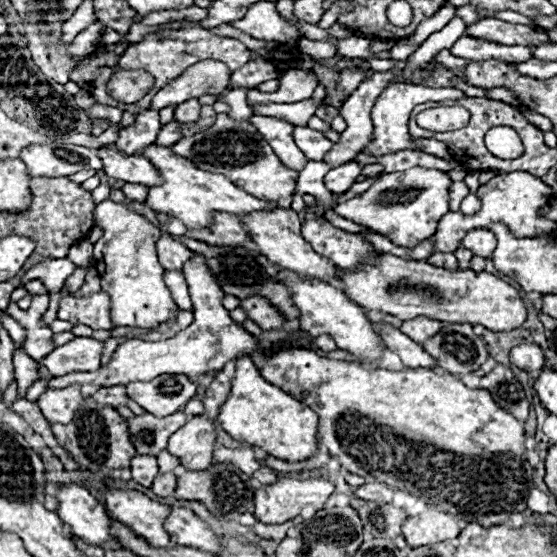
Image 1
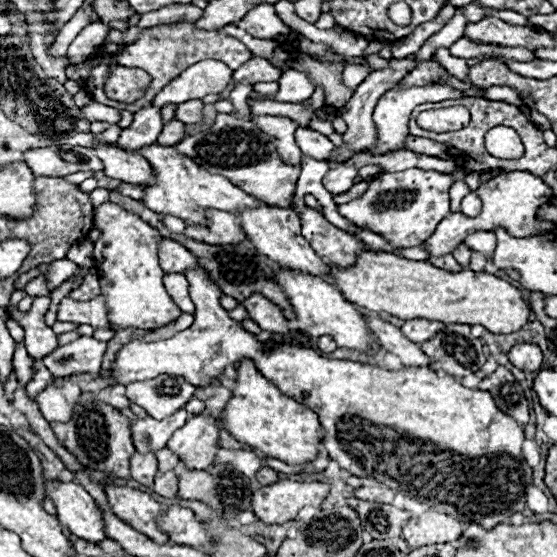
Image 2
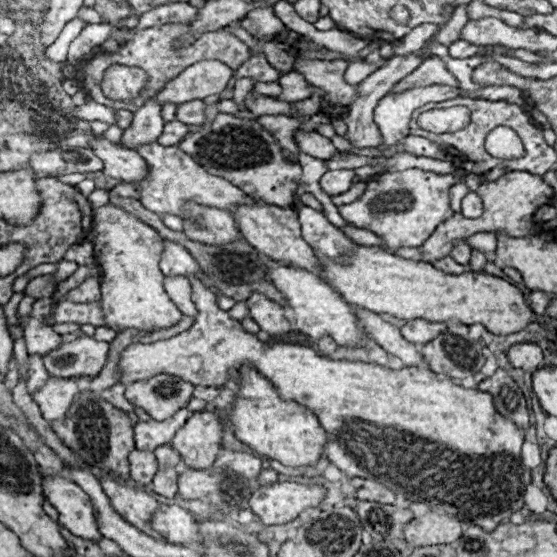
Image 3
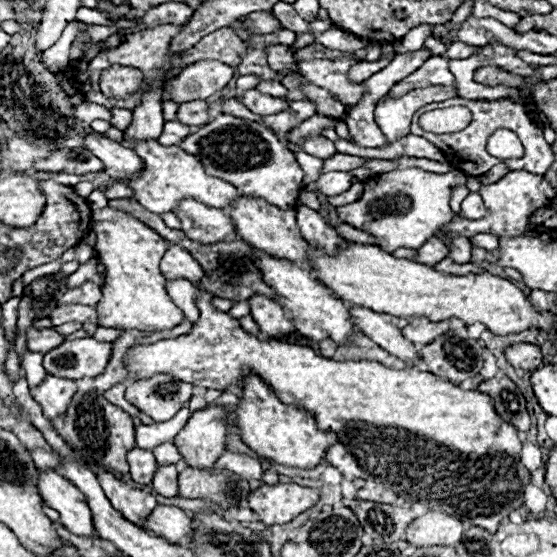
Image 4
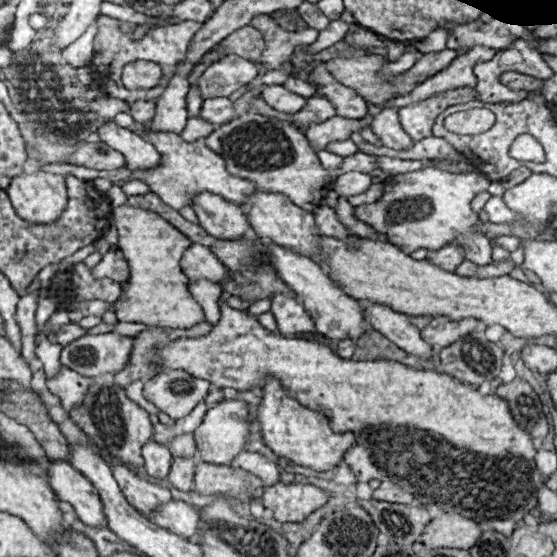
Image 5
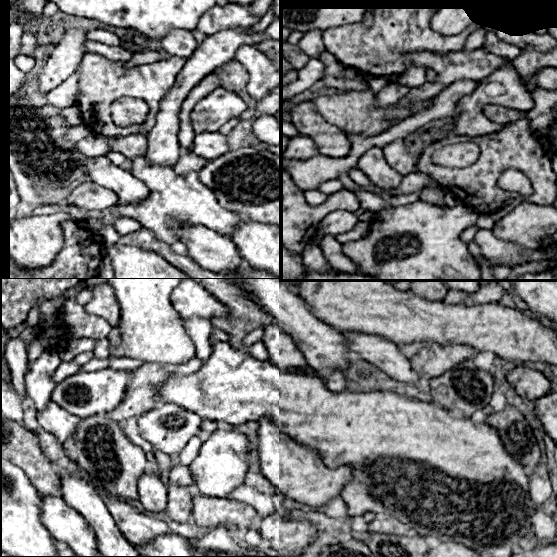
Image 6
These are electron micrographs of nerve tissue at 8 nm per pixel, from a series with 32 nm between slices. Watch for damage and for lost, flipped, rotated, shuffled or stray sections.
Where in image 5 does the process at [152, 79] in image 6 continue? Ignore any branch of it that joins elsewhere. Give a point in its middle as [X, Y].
[168, 46]

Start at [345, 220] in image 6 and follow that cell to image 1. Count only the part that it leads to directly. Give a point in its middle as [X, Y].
[339, 180]

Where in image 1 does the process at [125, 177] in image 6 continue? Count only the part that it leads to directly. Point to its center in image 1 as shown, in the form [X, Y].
[132, 169]

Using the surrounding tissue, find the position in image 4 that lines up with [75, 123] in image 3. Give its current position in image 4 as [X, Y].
[75, 123]

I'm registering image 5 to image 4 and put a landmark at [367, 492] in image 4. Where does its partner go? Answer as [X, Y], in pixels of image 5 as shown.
[382, 492]

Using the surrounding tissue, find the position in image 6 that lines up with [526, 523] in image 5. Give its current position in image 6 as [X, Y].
[522, 548]

